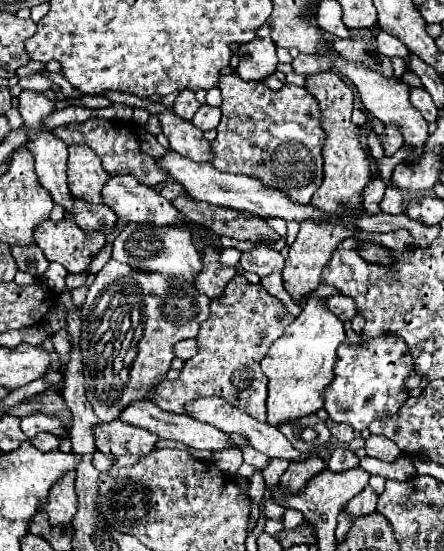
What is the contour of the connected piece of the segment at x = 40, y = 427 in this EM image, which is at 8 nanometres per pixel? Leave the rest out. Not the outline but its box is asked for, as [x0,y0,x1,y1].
[20,412,70,440]

